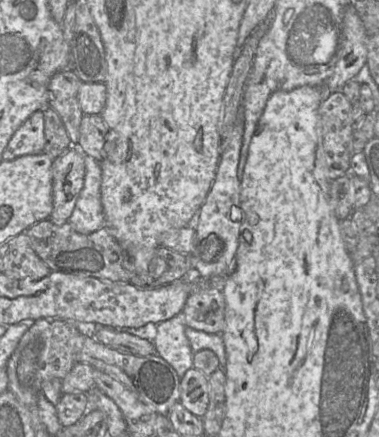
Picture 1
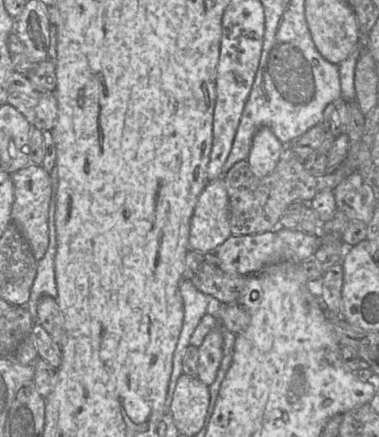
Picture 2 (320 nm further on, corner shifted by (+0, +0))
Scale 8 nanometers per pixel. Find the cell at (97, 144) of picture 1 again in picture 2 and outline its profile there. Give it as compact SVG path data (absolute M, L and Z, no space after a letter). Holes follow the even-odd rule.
M15 70L4 82L7 103L21 112L32 128L51 131L58 117L54 91L39 90L24 75Z

